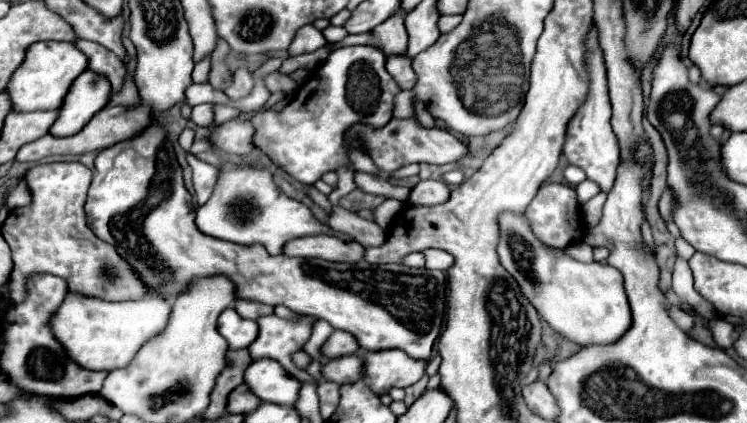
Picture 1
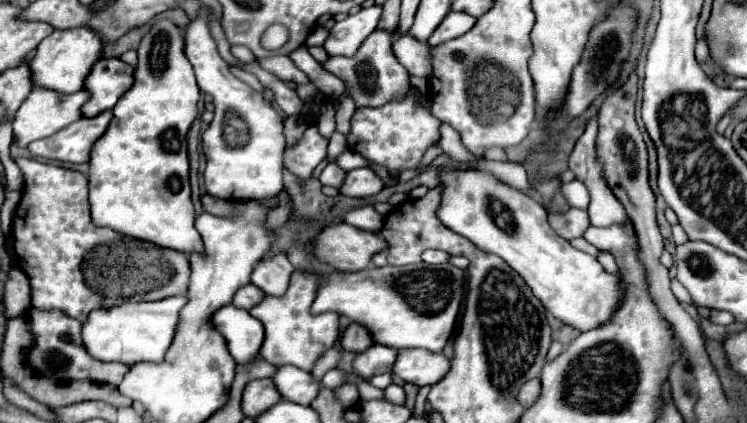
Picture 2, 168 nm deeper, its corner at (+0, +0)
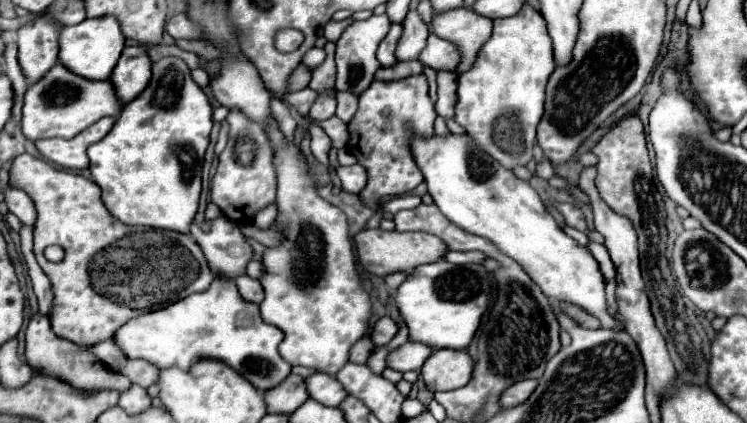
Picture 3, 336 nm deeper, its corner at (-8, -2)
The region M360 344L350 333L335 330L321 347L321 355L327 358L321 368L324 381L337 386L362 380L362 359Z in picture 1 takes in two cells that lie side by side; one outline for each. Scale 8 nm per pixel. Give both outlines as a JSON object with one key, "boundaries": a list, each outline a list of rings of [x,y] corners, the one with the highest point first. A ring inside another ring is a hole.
{"boundaries":[[[[335,330],[329,335],[321,347],[321,355],[327,360],[360,353],[361,348],[357,339],[350,333],[341,330]]],[[[360,353],[328,360],[321,368],[321,376],[324,381],[333,382],[337,386],[362,380]]]]}

